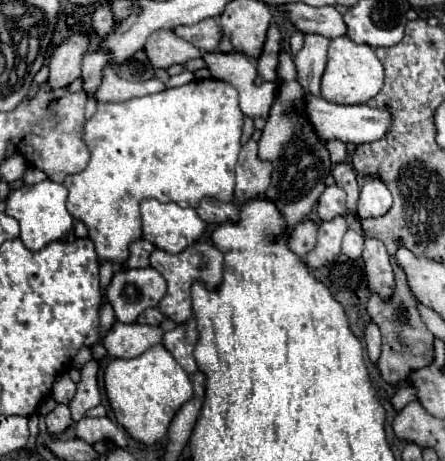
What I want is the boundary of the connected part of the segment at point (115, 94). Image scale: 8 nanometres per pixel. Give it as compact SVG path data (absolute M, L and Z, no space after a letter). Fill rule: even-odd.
M107 65L103 69L103 81L99 89L93 93L95 101L103 103L121 103L133 97L143 97L151 93L163 91L165 85L159 79L149 79L149 81L125 81L115 73L115 65Z

